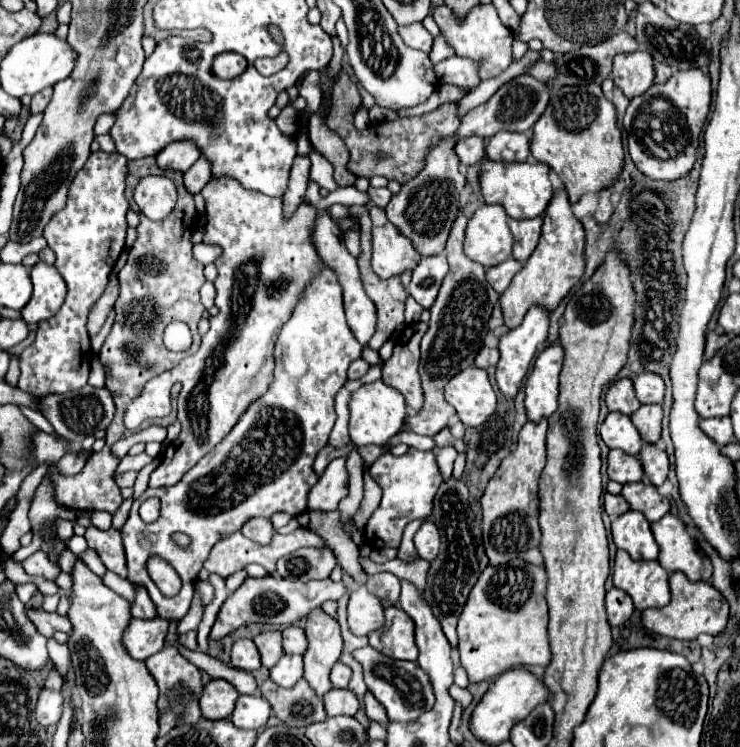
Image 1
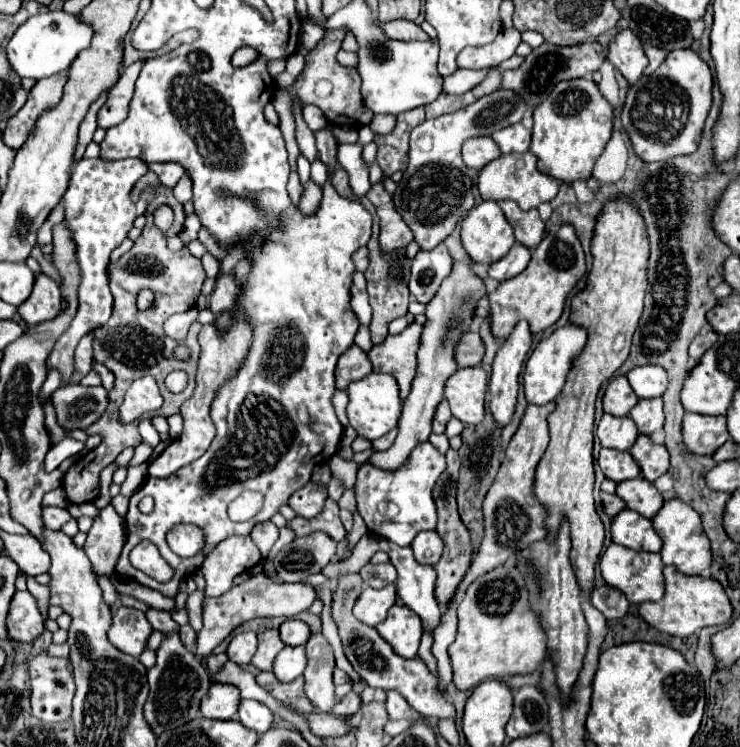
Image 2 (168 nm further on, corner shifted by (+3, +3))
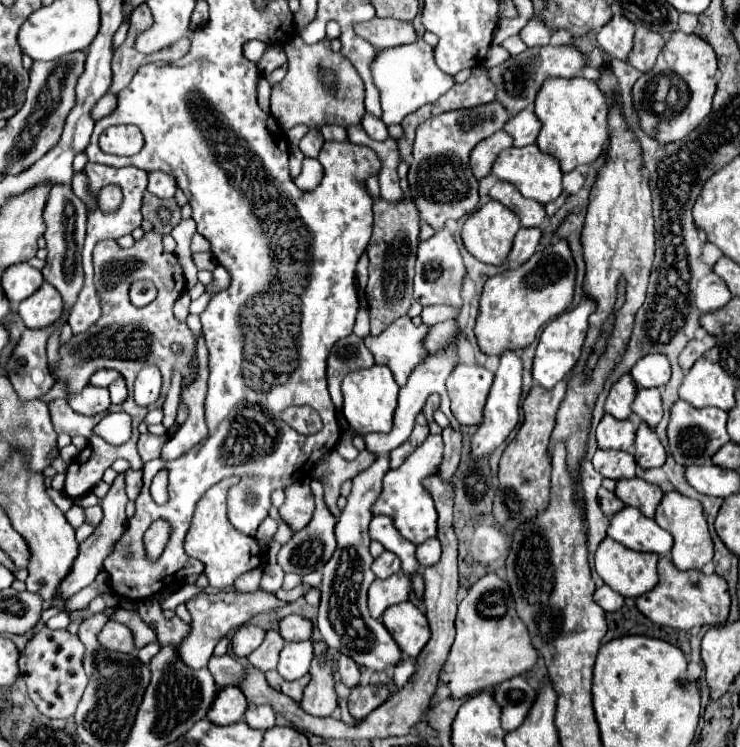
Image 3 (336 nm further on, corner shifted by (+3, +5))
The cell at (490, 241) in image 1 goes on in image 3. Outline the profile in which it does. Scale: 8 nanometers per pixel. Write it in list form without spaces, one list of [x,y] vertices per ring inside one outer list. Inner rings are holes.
[[[489,201],[483,207],[479,207],[477,211],[473,211],[463,229],[461,229],[461,239],[465,249],[479,259],[481,263],[489,263],[489,265],[503,265],[507,261],[507,253],[513,245],[513,237],[519,231],[519,219],[515,213],[511,213],[505,205],[501,205],[499,201]]]

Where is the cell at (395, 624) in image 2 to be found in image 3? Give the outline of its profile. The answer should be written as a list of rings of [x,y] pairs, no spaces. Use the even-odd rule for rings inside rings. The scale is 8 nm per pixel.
[[[409,601],[391,605],[383,613],[381,621],[395,639],[395,643],[401,647],[401,651],[409,657],[417,657],[431,635],[427,617],[421,613],[419,607]]]

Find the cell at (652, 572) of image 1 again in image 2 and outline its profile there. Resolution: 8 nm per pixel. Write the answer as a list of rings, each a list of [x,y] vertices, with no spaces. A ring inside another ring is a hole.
[[[609,545],[607,551],[599,557],[599,569],[607,585],[617,587],[625,593],[629,603],[645,603],[645,601],[659,601],[665,593],[663,587],[663,561],[659,553],[645,553],[645,551],[631,551],[621,545]]]

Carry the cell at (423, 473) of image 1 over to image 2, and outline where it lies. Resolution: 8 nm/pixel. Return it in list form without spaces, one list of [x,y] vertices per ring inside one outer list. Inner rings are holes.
[[[429,441],[417,445],[409,459],[411,461],[397,471],[383,471],[373,465],[361,465],[353,487],[357,511],[367,523],[369,531],[399,545],[409,545],[419,531],[435,529],[437,511],[431,491],[439,475],[445,471],[445,455],[441,455]]]

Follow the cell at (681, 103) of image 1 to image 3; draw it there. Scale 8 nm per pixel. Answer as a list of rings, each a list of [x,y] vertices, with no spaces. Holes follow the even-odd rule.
[[[677,31],[663,47],[655,67],[641,75],[633,85],[633,109],[639,117],[639,127],[661,145],[675,143],[693,133],[711,113],[715,95],[717,59],[713,47],[697,35]]]

